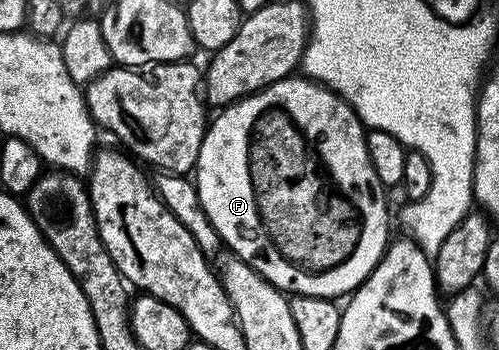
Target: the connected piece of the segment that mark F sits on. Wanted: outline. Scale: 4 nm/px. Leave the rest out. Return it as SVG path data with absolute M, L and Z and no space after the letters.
M288 77L281 81L277 81L273 85L269 85L268 87L262 87L259 91L252 92L251 95L244 95L243 98L238 99L237 102L230 103L227 107L222 108L222 110L216 115L219 116L217 116L215 120L213 120L213 118L210 120L209 126L204 133L203 144L200 146L199 159L193 170L193 182L195 188L199 190L199 200L201 201L201 205L209 217L209 221L217 229L220 240L222 240L226 246L228 243L228 245L235 250L232 251L234 258L245 261L261 277L268 279L278 291L290 293L292 296L308 295L309 297L321 297L322 299L334 300L338 300L340 298L339 295L343 295L342 297L350 296L371 276L373 269L378 265L383 252L387 250L389 242L389 236L387 236L387 199L383 196L383 194L385 194L385 188L383 182L377 177L377 173L373 173L373 165L369 161L369 149L367 148L367 131L364 128L363 122L357 117L355 110L353 110L352 107L350 107L349 104L336 93L336 91L330 91L330 89L323 86L323 84L316 83L313 79L308 79L306 77Z

